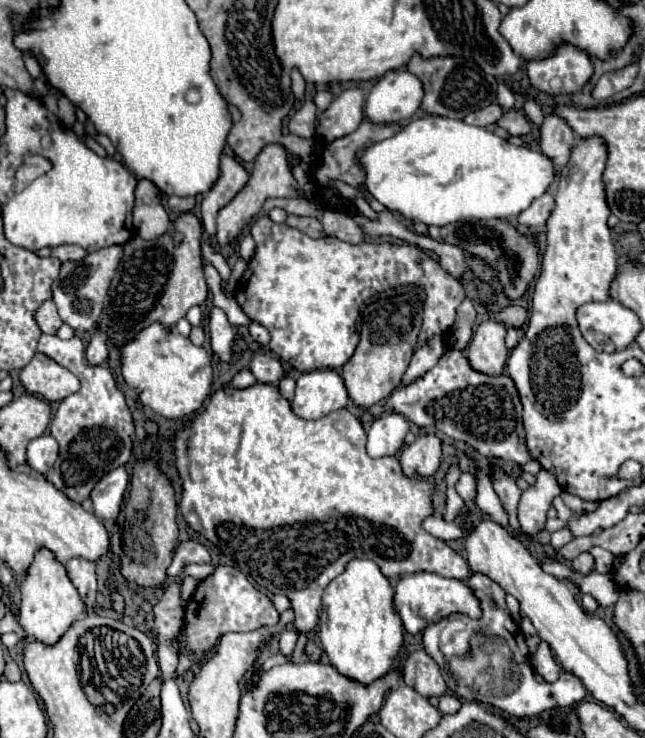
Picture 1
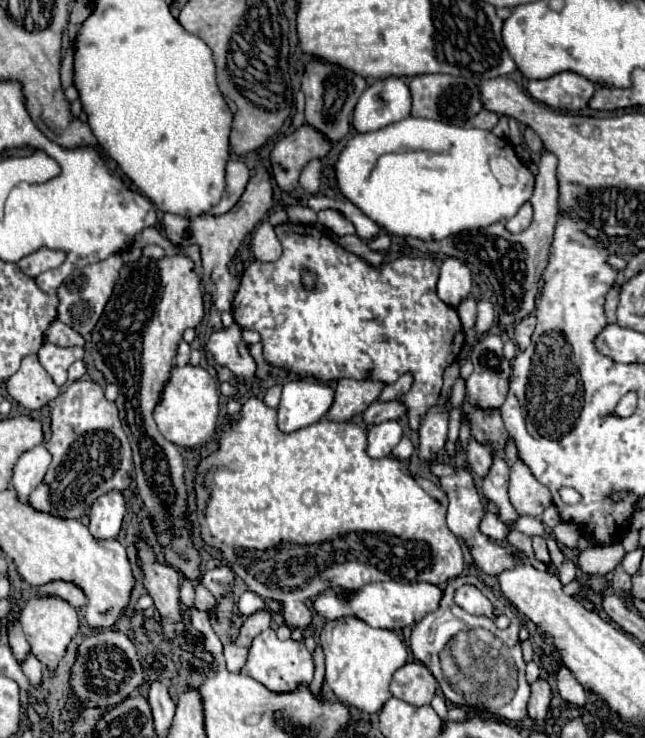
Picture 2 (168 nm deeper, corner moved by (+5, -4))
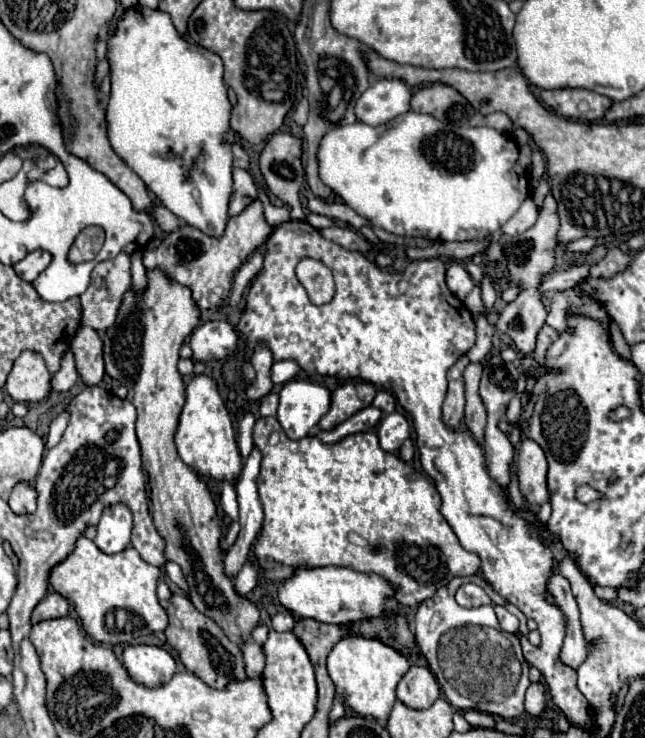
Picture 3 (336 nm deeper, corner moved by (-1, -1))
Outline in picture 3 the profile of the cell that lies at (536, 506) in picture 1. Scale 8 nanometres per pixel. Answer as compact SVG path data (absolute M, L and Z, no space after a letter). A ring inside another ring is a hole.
M525 438L521 442L517 468L519 468L519 488L527 504L531 508L537 508L543 502L547 502L549 500L549 490L545 484L547 460L545 460L545 452L535 440Z

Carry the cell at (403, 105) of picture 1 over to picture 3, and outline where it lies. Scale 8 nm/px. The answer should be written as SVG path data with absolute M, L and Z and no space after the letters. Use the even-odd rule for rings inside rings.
M377 80L373 82L357 100L355 104L355 116L363 124L373 124L381 126L399 116L401 112L409 112L409 100L411 100L411 90L403 80Z

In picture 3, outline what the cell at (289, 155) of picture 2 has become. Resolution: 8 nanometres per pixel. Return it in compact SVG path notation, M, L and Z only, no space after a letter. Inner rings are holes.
M273 134L259 156L259 170L277 198L289 206L299 206L299 188L305 178L301 178L301 142L295 136Z

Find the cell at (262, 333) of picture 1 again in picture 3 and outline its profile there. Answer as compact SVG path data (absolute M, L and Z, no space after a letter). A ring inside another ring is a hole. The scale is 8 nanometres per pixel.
M281 360L281 362L275 362L273 368L271 368L273 384L275 384L275 386L281 386L281 384L293 380L297 372L299 372L299 364L297 364L295 360Z

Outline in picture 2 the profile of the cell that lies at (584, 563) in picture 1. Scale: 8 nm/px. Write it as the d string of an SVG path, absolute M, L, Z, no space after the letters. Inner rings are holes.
M621 543L615 545L593 545L585 551L579 553L577 557L577 565L583 573L597 573L597 575L605 575L609 571L613 571L621 559L625 555L625 549Z

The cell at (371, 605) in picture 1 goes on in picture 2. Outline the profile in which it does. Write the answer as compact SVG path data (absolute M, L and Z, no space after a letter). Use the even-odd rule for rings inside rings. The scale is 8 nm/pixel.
M341 617L325 625L321 629L319 645L325 651L325 683L329 685L329 689L341 703L353 705L365 713L379 711L383 703L391 697L391 677L395 669L407 663L409 657L403 641L395 631L369 627L365 621L357 617Z

